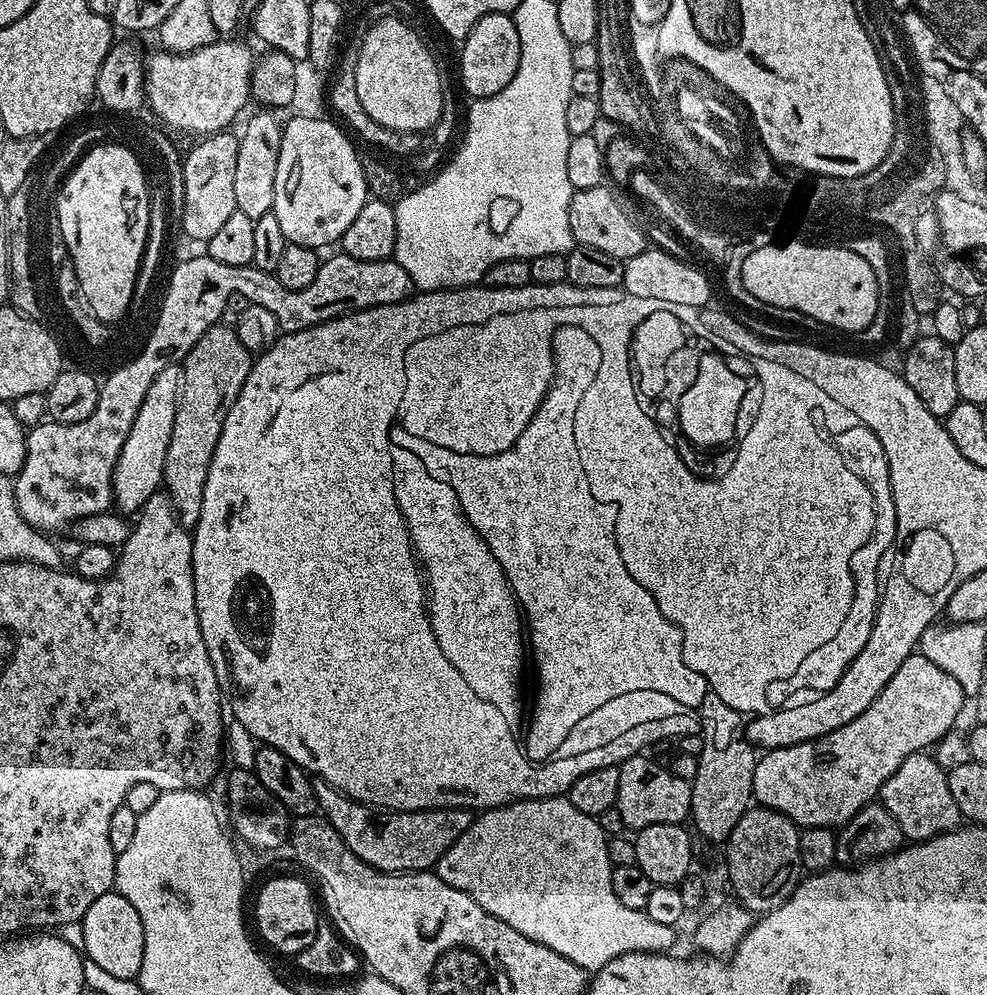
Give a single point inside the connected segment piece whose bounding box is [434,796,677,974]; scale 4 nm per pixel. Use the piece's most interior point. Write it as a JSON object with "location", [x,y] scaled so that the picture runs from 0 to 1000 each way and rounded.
{"location":[548,870]}

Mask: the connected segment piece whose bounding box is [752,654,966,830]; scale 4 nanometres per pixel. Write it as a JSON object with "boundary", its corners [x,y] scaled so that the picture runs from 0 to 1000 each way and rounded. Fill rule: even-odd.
{"boundary":[[[925,657],[910,669],[906,681],[898,685],[894,697],[865,722],[865,726],[857,726],[849,734],[841,734],[841,738],[818,744],[804,750],[787,750],[777,753],[767,763],[764,774],[762,798],[767,809],[783,812],[796,818],[812,833],[841,832],[850,833],[858,824],[865,822],[869,814],[884,807],[891,801],[892,792],[914,770],[914,766],[922,758],[935,756],[952,747],[953,742],[970,731],[973,715],[977,712],[979,697],[954,669],[946,669],[942,661]]]}

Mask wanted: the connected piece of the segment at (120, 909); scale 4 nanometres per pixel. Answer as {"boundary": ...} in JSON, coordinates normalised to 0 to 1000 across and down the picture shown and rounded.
{"boundary":[[[122,896],[103,898],[103,903],[97,904],[91,915],[87,915],[81,930],[85,944],[83,957],[88,964],[116,979],[116,983],[139,984],[145,961],[144,923],[140,923],[140,915],[136,915]]]}

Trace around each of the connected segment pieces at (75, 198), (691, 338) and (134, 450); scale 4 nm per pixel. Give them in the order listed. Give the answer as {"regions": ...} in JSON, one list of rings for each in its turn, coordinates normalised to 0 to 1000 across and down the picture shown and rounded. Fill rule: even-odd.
{"regions":[[[[126,143],[98,144],[91,148],[64,180],[57,199],[57,221],[61,224],[59,237],[65,242],[68,257],[75,263],[75,272],[81,284],[84,301],[100,322],[108,327],[125,323],[134,296],[138,293],[138,280],[144,274],[146,247],[150,243],[150,181],[143,158]]],[[[672,308],[669,312],[656,314],[652,319],[649,319],[648,323],[644,323],[644,326],[641,326],[640,331],[637,331],[636,346],[632,346],[632,366],[636,366],[636,386],[640,386],[640,398],[644,398],[644,410],[648,410],[648,414],[656,416],[659,412],[663,412],[665,406],[689,406],[688,397],[681,394],[681,382],[690,382],[690,384],[700,382],[703,376],[707,376],[707,364],[719,350],[719,346],[717,346],[719,335],[707,325],[709,317],[710,315],[706,311],[699,308],[691,308],[689,310],[686,308]]],[[[181,365],[168,368],[168,372],[162,373],[160,380],[152,384],[152,392],[148,392],[148,400],[144,400],[144,408],[140,408],[136,428],[132,428],[132,436],[128,436],[128,444],[124,444],[124,456],[120,456],[120,464],[116,468],[113,502],[123,516],[141,516],[166,485],[168,448],[172,448],[172,432],[176,432],[176,416],[182,406],[183,381],[184,370]]]]}

